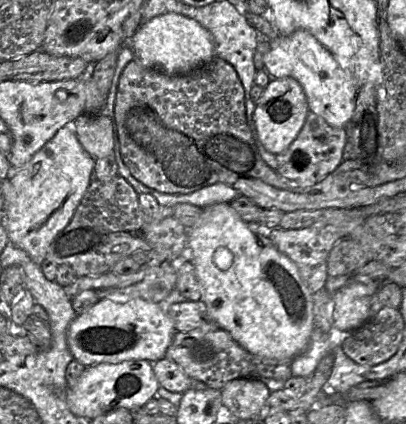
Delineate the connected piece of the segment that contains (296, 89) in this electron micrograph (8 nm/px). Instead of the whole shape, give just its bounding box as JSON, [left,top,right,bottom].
[253,77,309,155]

